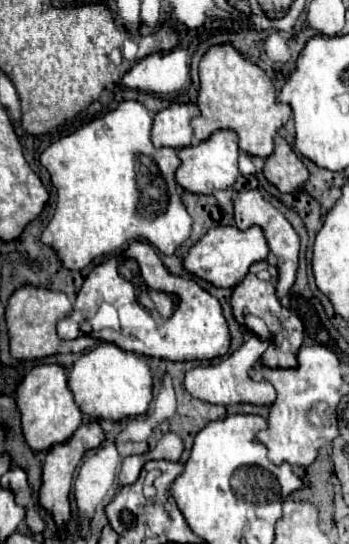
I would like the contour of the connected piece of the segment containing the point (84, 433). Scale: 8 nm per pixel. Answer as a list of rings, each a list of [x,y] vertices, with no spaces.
[[[90,419],[90,421],[82,423],[68,441],[56,443],[56,445],[52,445],[48,449],[46,461],[44,461],[44,475],[42,475],[42,489],[40,489],[40,505],[52,513],[52,517],[54,517],[54,521],[56,521],[58,527],[64,527],[70,521],[70,517],[72,517],[72,511],[70,511],[70,487],[72,487],[74,469],[78,467],[82,455],[88,449],[100,447],[102,441],[104,441],[104,431],[102,431],[100,423],[96,419]]]

